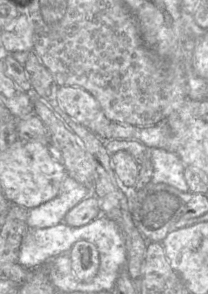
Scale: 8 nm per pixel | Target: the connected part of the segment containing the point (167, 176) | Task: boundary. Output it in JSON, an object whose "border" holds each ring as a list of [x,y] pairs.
{"border":[[[152,148],[151,161],[153,164],[151,183],[165,183],[182,192],[190,191],[184,176],[186,165],[177,153],[162,148]]]}

